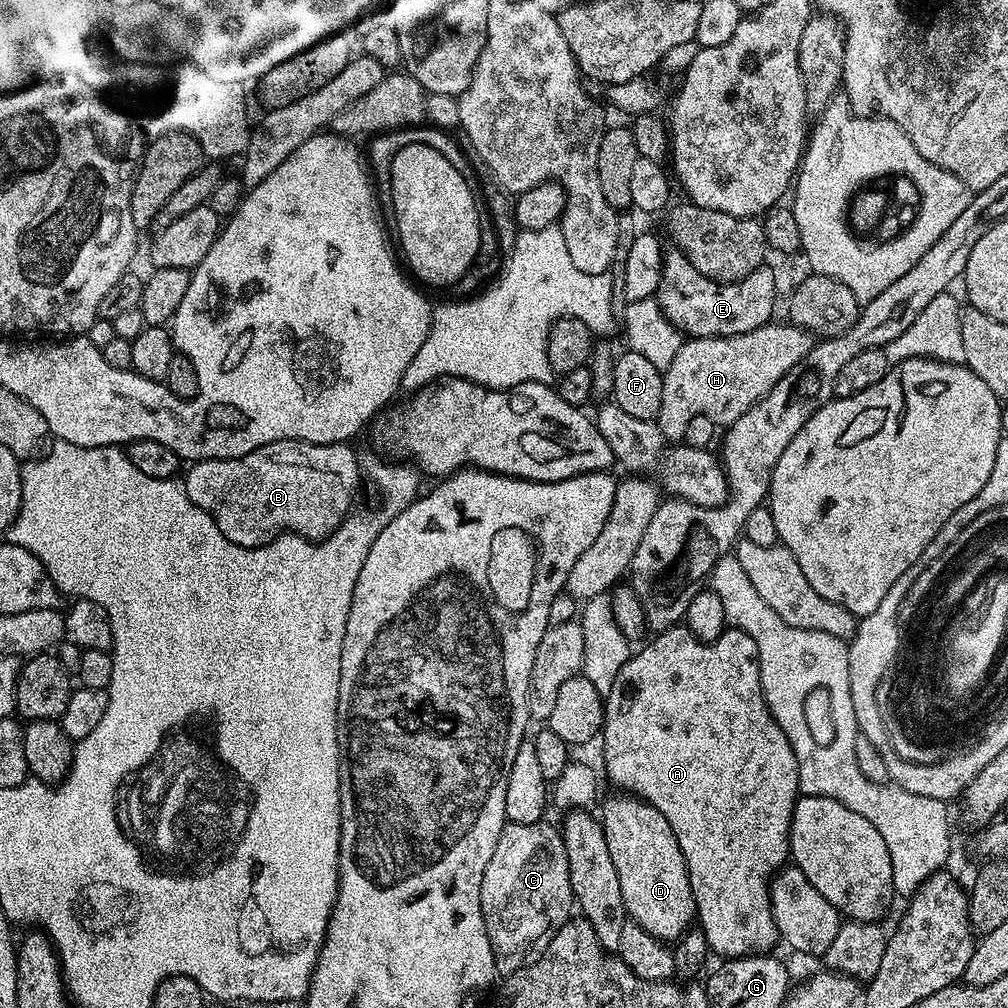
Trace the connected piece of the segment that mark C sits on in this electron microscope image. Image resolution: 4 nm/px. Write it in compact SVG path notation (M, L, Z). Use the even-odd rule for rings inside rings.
M548 822L505 823L498 846L494 846L490 862L486 862L486 874L482 874L480 901L497 973L517 972L533 964L574 912L561 829L551 828Z

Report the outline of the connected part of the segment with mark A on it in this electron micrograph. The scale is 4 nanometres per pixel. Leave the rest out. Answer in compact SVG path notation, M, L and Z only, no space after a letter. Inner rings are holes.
M673 626L657 631L652 641L649 639L641 652L633 651L628 657L626 666L622 666L622 670L618 670L618 678L614 678L614 686L610 686L610 690L604 696L604 726L602 729L602 741L604 740L604 768L608 771L608 776L617 784L617 789L623 790L625 793L638 796L645 800L650 806L654 806L662 814L662 818L666 818L666 822L670 822L670 826L674 830L674 838L678 842L678 846L682 850L682 854L686 858L686 870L690 878L690 890L694 894L694 902L696 903L696 920L701 932L704 933L709 949L713 953L716 952L720 958L735 958L738 956L759 956L768 954L773 951L772 947L778 944L778 935L775 926L774 914L771 912L771 898L769 896L769 884L773 876L789 863L790 853L788 850L788 835L790 834L790 822L794 814L794 806L800 792L800 779L798 778L798 758L794 754L794 750L790 746L790 742L786 738L786 734L776 725L776 721L772 719L772 715L768 713L768 707L764 705L764 695L762 694L762 686L760 685L760 659L758 658L758 646L754 646L754 638L750 638L750 634L742 634L737 628L728 628L719 636L713 644L704 644L700 640L694 638L694 634L690 634L687 628L683 626Z

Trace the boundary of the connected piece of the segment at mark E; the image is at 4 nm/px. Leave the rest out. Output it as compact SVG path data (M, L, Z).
M677 250L665 251L660 265L660 281L654 297L662 314L685 337L701 340L702 338L718 338L719 336L737 336L750 330L758 330L762 325L773 319L772 311L776 308L776 276L763 266L754 270L741 281L724 284L722 281L711 280L701 271L696 270L686 257Z

